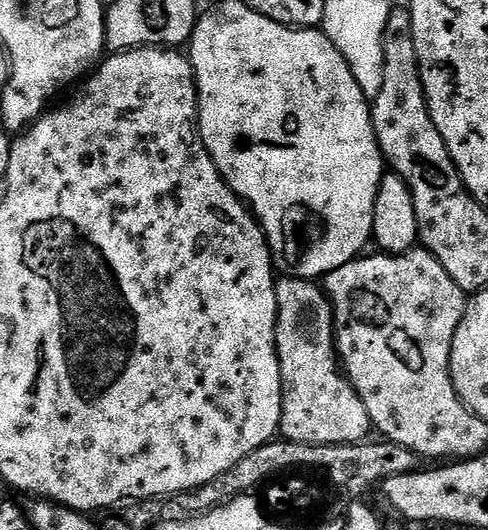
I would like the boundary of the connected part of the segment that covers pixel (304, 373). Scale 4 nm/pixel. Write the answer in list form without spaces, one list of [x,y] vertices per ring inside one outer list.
[[[288,276],[276,279],[275,298],[275,353],[283,383],[282,439],[298,444],[364,443],[373,425],[361,398],[341,373],[335,350],[335,311],[326,291],[314,280]]]

